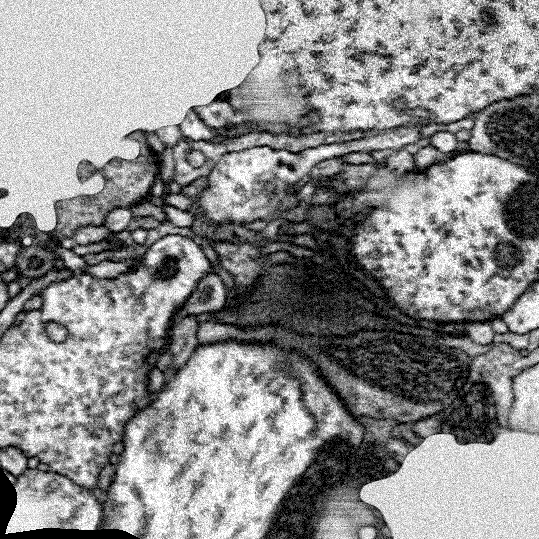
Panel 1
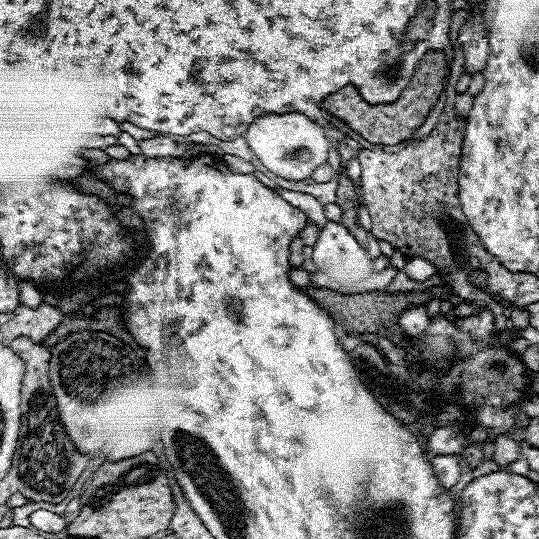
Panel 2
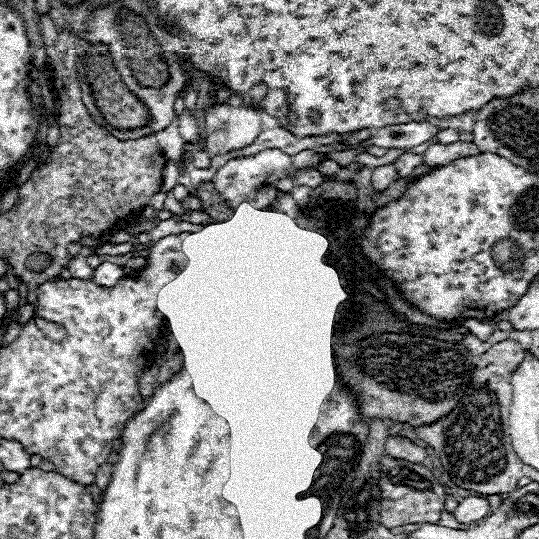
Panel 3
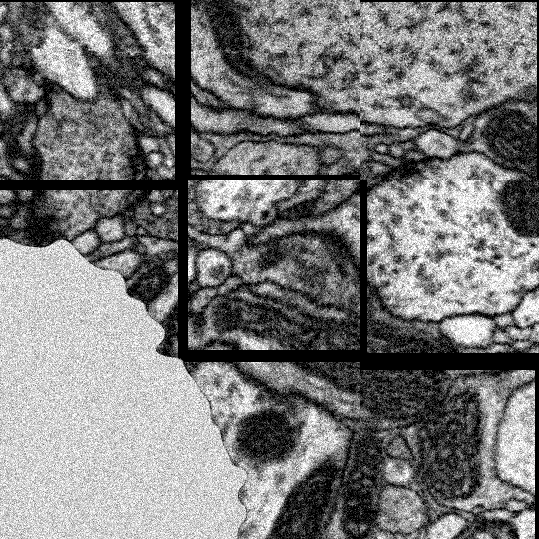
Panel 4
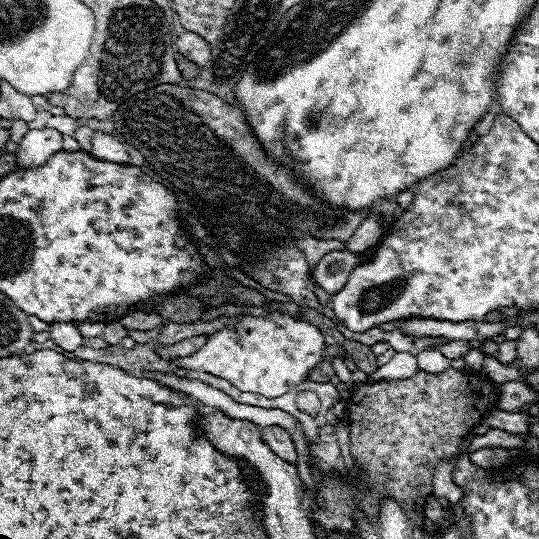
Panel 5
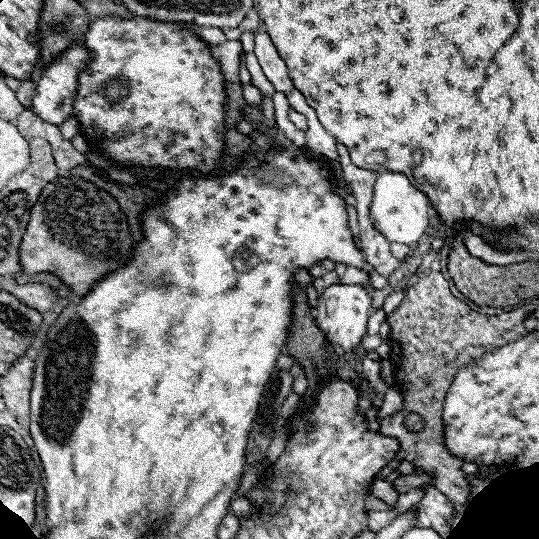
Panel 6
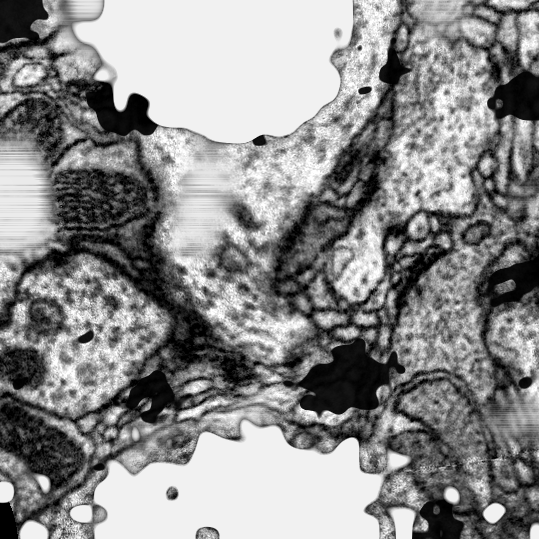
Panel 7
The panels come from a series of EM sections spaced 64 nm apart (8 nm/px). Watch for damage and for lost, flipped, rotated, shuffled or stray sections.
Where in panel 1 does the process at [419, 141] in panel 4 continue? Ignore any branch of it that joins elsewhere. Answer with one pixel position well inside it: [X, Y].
[445, 142]

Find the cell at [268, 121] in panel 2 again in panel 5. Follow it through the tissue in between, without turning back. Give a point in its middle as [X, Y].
[280, 440]

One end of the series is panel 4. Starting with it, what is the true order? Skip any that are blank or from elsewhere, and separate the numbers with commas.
4, 5, 1, 3, 7, 6, 2

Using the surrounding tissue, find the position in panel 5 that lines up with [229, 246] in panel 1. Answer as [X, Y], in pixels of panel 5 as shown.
[299, 304]

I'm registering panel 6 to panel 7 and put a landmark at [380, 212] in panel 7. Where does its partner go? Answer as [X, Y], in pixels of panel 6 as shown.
[331, 377]

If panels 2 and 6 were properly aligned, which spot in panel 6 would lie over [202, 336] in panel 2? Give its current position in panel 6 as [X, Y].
[195, 259]

